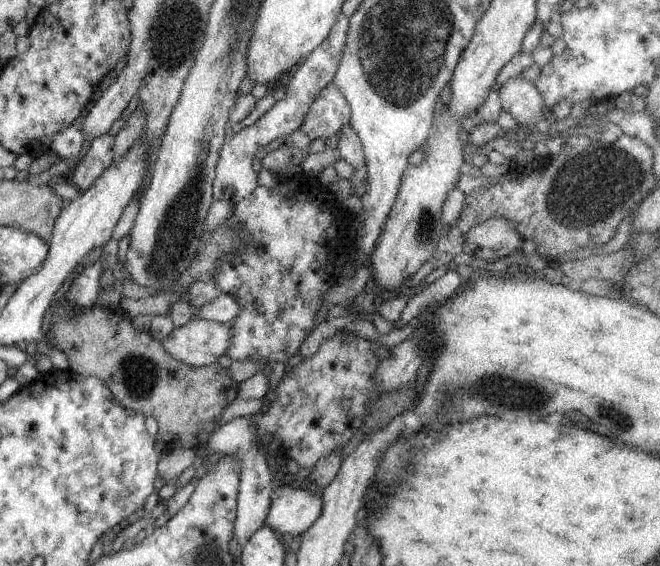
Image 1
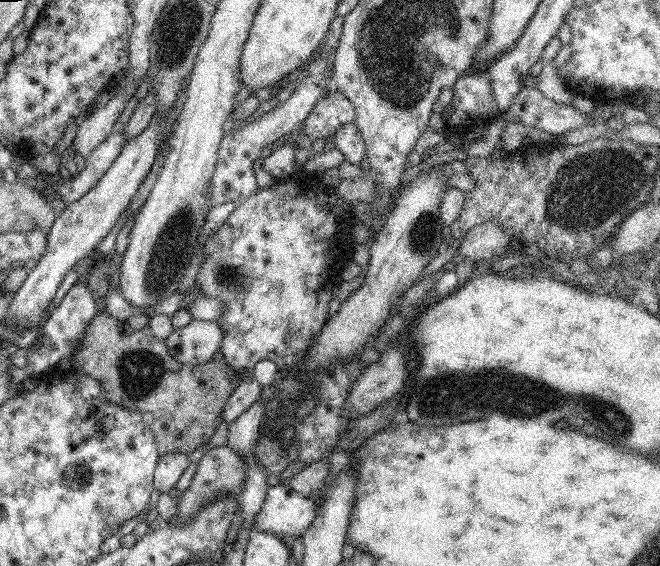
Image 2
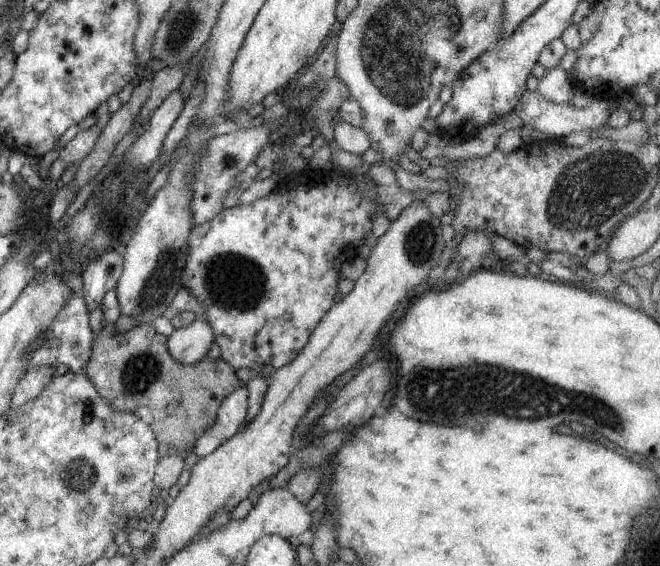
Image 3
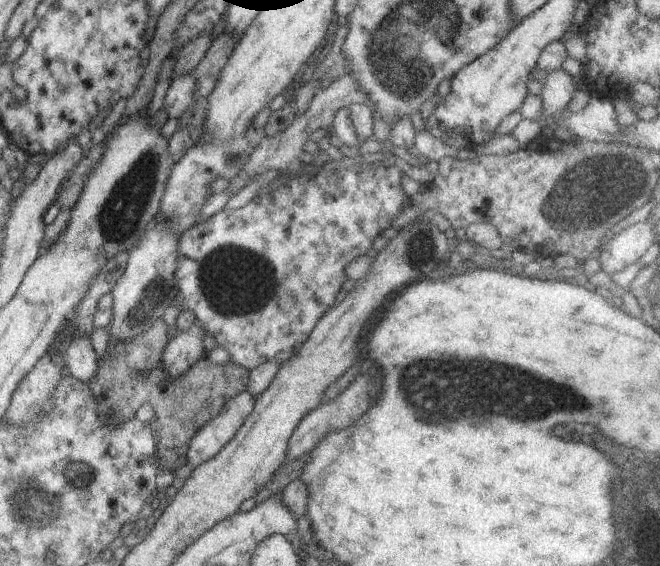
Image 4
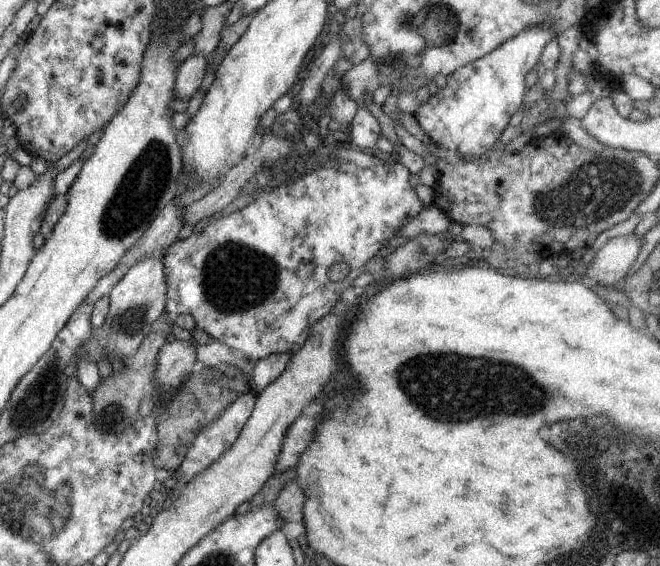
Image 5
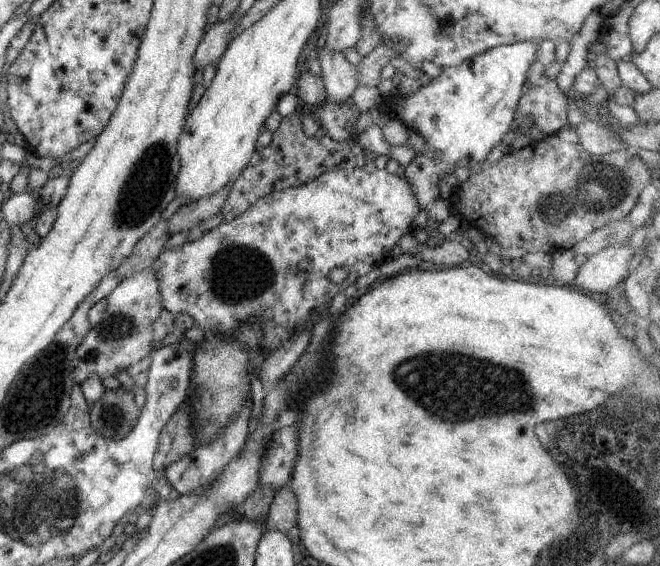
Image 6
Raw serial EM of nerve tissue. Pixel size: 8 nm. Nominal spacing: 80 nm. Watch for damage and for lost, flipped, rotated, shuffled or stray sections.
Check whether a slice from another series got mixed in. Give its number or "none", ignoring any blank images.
none

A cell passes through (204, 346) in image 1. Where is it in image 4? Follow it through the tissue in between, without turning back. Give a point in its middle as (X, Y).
(182, 351)

